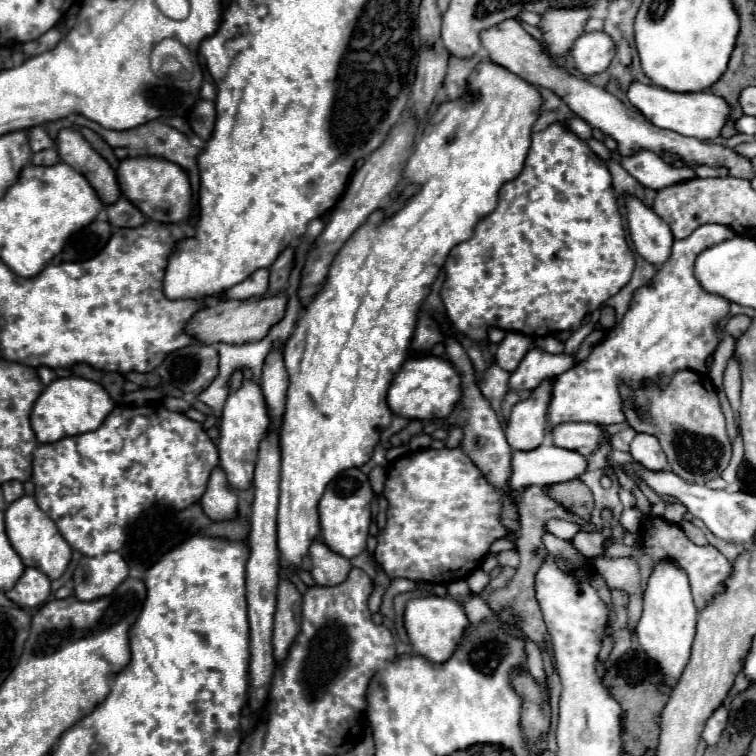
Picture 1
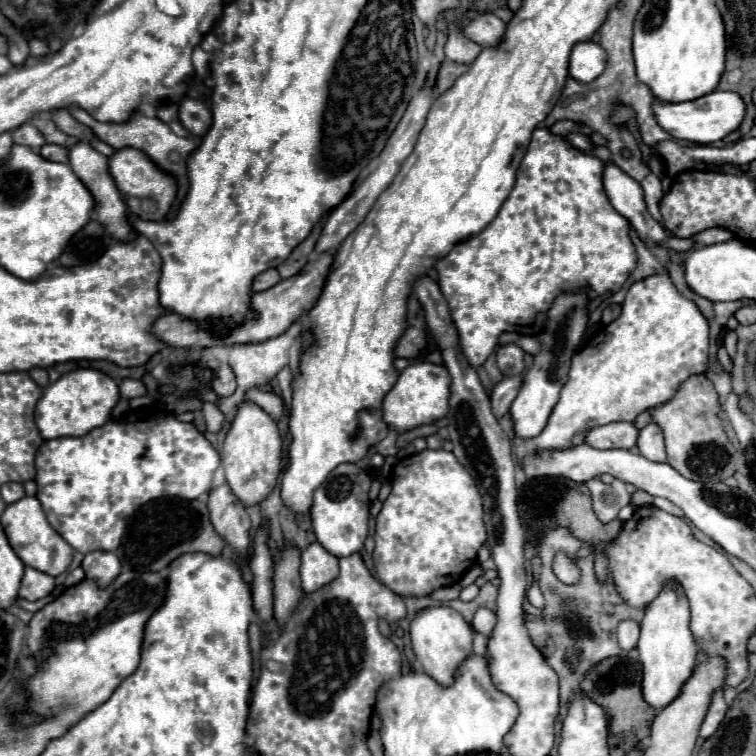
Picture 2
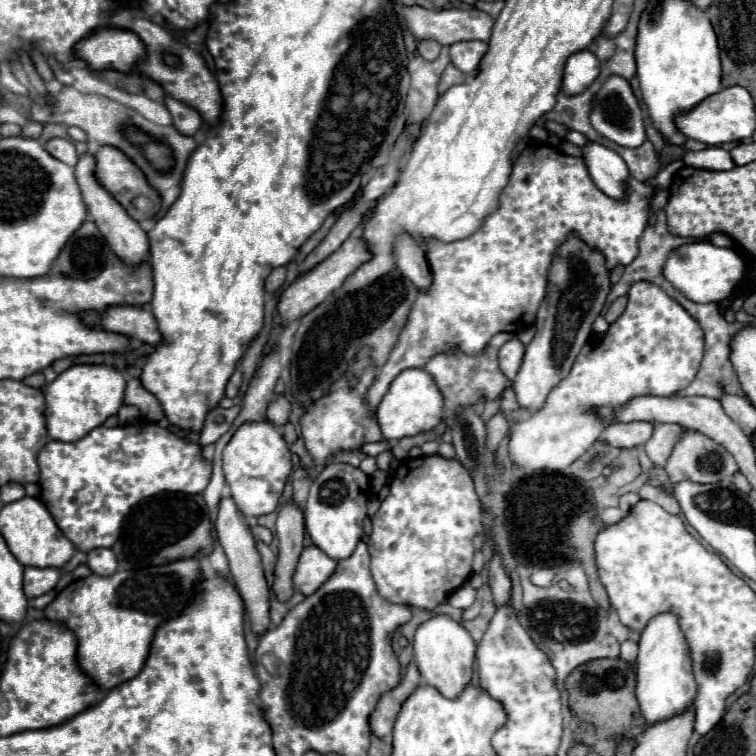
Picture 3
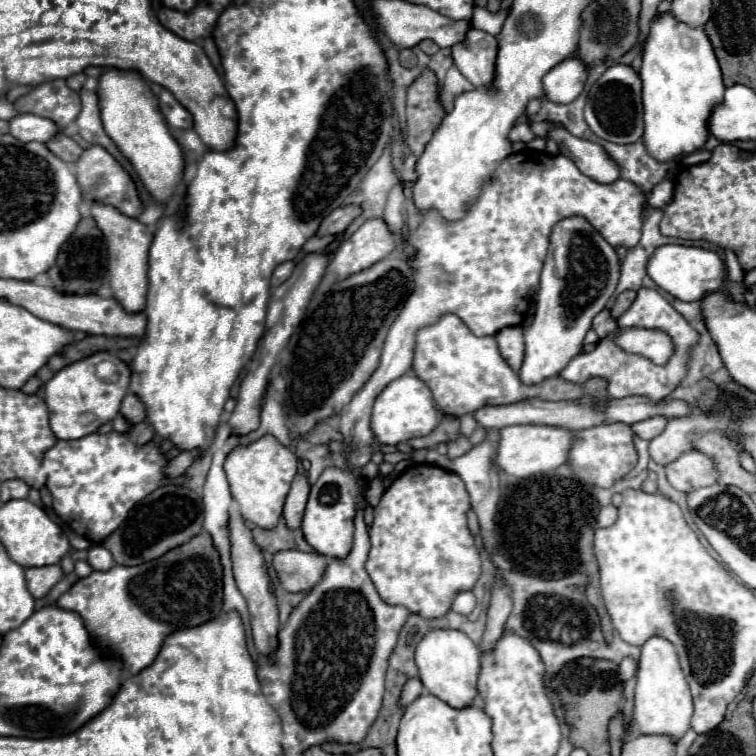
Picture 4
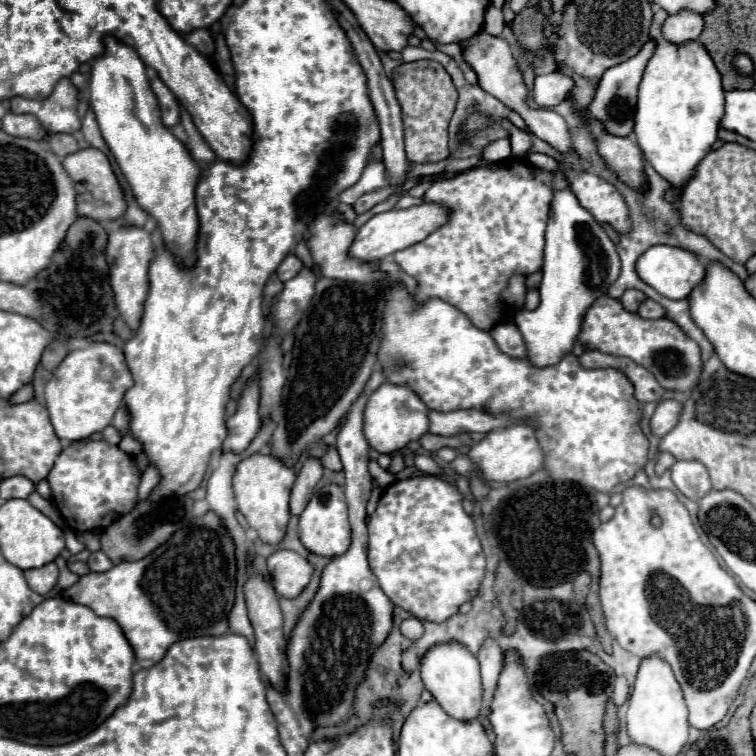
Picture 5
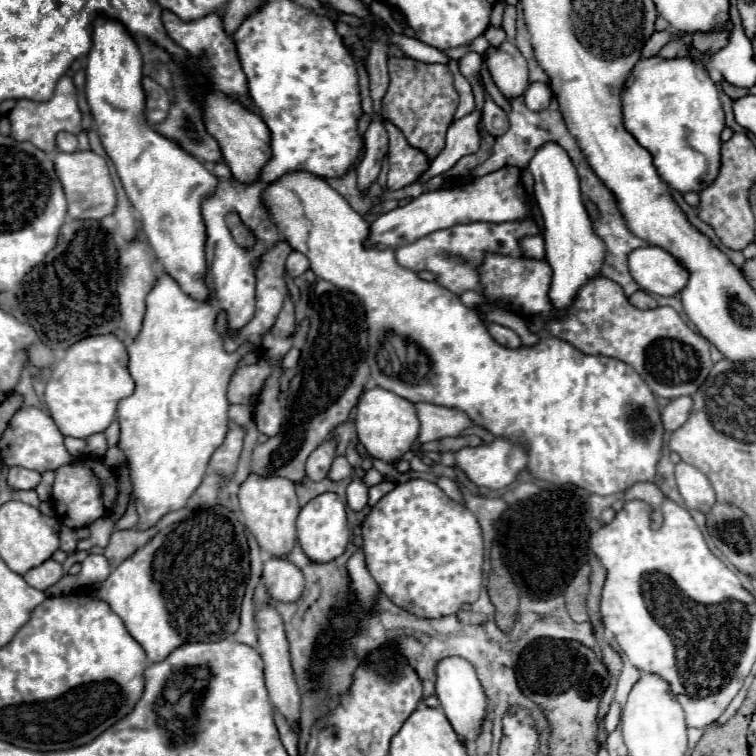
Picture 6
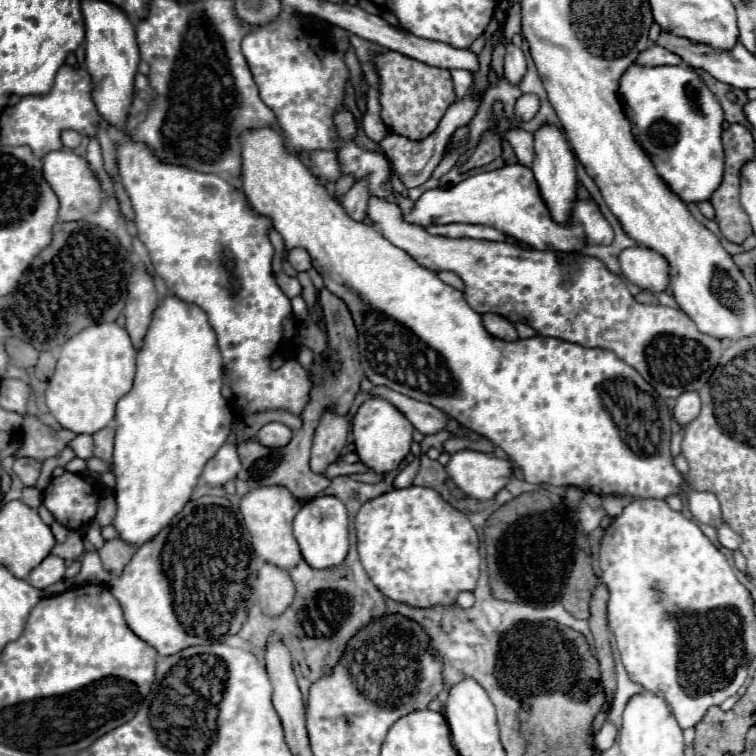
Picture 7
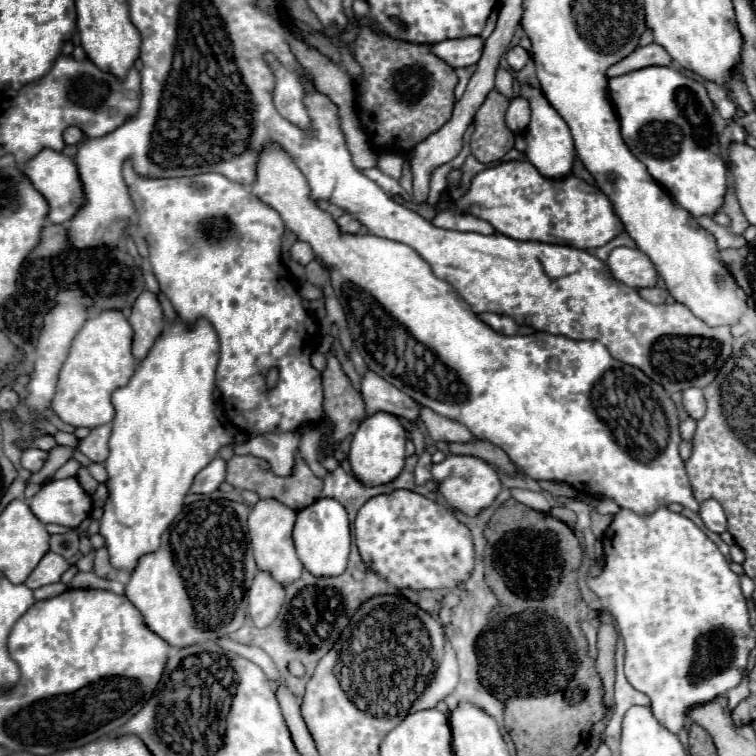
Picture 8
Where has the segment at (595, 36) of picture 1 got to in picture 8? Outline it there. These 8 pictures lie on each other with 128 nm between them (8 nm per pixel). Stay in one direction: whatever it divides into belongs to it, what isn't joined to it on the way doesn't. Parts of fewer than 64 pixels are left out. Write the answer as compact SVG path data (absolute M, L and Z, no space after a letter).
M522 96L510 100L510 108L506 112L506 124L514 134L522 134L530 124L530 102Z

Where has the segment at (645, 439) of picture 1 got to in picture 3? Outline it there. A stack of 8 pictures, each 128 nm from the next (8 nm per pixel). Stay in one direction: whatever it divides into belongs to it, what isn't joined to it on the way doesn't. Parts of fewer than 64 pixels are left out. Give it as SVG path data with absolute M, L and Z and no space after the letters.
M654 424L654 432L652 432L650 440L644 444L644 450L656 466L666 464L674 444L678 442L680 432L682 432L682 428L678 424Z

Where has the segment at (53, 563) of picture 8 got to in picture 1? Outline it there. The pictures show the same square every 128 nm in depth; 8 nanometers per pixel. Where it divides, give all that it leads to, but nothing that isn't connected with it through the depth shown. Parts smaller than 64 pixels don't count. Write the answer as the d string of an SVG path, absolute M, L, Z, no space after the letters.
M26 568L20 580L4 592L20 608L38 608L50 598L50 580L36 568Z

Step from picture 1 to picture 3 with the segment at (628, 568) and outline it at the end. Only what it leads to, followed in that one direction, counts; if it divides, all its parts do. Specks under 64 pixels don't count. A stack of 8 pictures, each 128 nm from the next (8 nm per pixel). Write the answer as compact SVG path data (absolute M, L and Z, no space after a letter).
M624 640L622 648L620 648L620 658L628 664L636 662L636 654L638 654L638 644L634 640Z

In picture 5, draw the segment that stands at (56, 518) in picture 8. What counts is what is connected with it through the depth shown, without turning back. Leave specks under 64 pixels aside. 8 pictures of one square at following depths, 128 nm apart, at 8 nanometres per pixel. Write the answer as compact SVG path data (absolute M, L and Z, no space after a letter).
M78 440L68 442L58 454L54 468L48 474L48 484L52 490L52 502L64 516L66 524L74 532L102 532L120 516L128 514L138 502L138 486L140 486L140 468L138 462L126 454L120 446L112 446L106 440Z

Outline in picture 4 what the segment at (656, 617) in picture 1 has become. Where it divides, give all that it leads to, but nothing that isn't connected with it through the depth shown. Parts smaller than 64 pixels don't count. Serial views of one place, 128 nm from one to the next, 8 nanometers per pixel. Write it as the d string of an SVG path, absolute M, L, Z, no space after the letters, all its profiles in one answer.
M662 636L650 638L642 646L640 664L636 672L636 694L634 694L634 724L640 734L668 734L680 740L690 728L690 718L694 712L694 702L682 666L678 662L678 652L672 642Z

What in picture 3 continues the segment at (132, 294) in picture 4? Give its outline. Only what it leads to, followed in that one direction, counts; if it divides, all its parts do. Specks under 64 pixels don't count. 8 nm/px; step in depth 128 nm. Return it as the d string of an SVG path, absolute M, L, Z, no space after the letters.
M86 152L78 158L76 178L78 178L78 186L82 190L84 202L88 206L88 214L96 222L96 226L102 232L102 236L106 238L106 242L110 244L112 252L128 264L138 264L142 260L148 260L150 254L148 254L148 236L146 236L146 232L140 228L140 224L134 218L130 218L126 214L126 210L122 210L122 206L118 206L118 202L114 202L114 196L108 190L102 190L102 184L98 182L98 178L94 178L94 154Z

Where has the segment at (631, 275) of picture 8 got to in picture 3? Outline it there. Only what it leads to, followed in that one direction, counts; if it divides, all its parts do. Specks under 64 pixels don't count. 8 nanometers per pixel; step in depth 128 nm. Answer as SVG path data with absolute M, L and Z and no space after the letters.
M700 240L674 250L664 266L664 276L692 302L724 302L736 292L748 288L752 272L742 254L732 248L718 248L706 240Z

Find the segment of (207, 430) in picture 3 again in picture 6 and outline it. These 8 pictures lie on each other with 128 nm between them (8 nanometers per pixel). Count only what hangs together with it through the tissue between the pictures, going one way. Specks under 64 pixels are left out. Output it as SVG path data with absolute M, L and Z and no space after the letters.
M130 498L126 514L116 522L116 528L134 528L138 524L138 512L136 512L136 500Z

